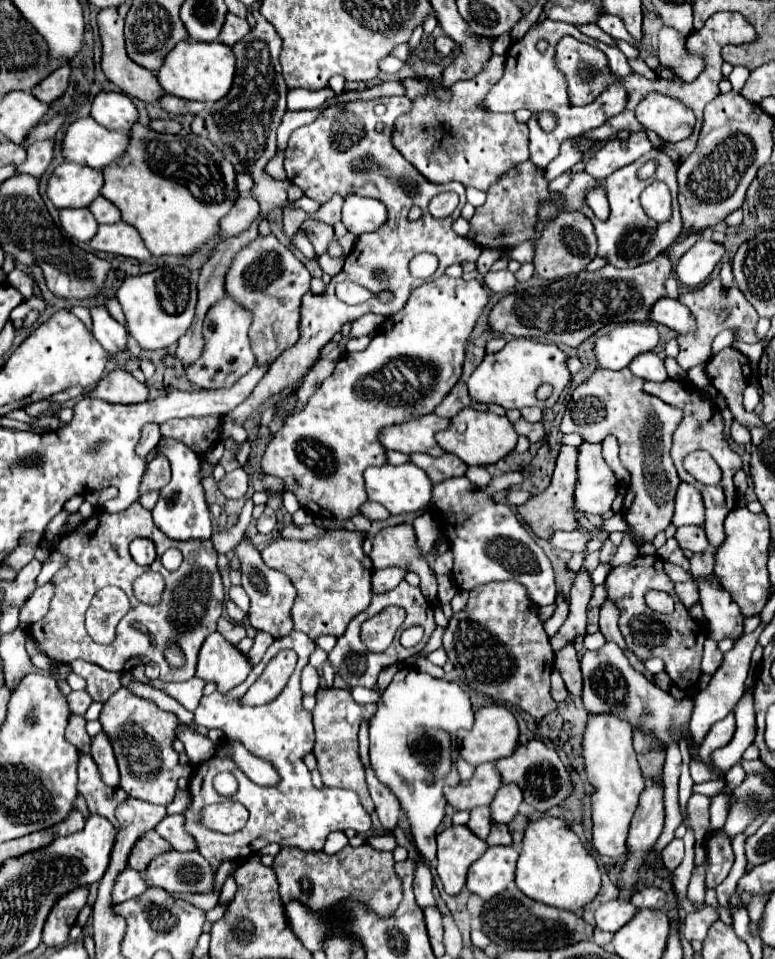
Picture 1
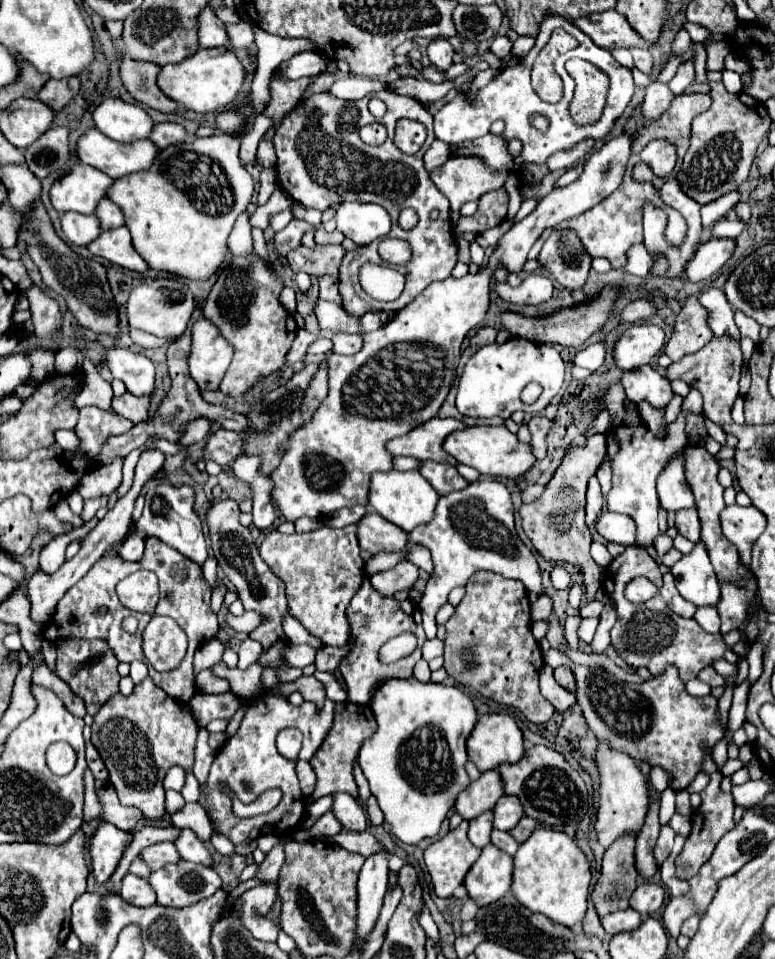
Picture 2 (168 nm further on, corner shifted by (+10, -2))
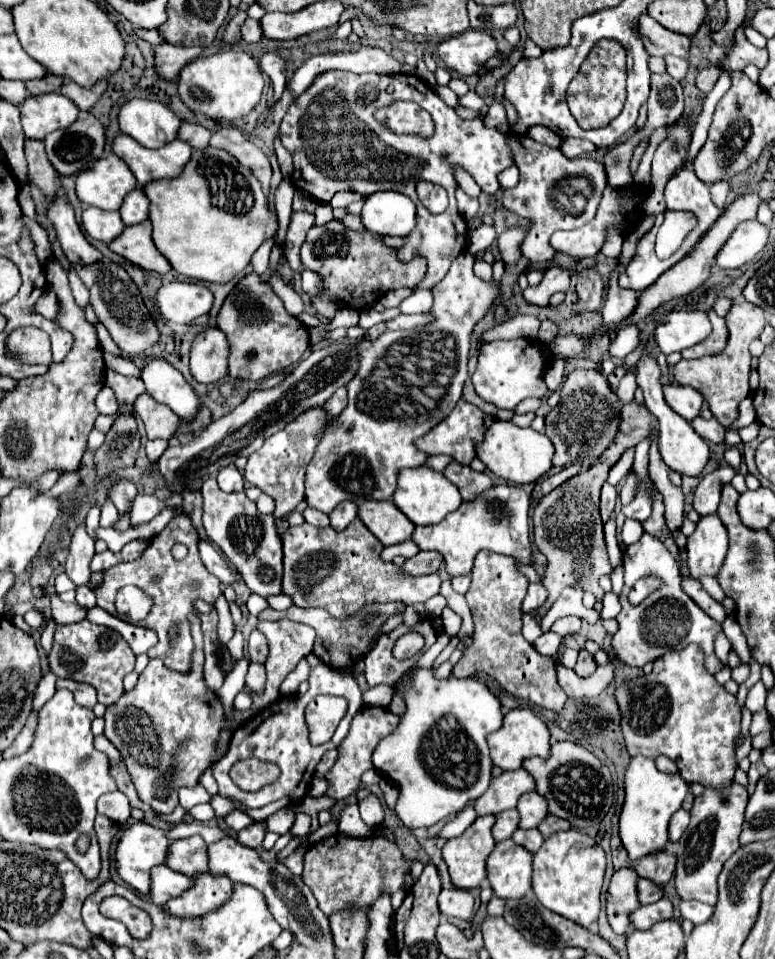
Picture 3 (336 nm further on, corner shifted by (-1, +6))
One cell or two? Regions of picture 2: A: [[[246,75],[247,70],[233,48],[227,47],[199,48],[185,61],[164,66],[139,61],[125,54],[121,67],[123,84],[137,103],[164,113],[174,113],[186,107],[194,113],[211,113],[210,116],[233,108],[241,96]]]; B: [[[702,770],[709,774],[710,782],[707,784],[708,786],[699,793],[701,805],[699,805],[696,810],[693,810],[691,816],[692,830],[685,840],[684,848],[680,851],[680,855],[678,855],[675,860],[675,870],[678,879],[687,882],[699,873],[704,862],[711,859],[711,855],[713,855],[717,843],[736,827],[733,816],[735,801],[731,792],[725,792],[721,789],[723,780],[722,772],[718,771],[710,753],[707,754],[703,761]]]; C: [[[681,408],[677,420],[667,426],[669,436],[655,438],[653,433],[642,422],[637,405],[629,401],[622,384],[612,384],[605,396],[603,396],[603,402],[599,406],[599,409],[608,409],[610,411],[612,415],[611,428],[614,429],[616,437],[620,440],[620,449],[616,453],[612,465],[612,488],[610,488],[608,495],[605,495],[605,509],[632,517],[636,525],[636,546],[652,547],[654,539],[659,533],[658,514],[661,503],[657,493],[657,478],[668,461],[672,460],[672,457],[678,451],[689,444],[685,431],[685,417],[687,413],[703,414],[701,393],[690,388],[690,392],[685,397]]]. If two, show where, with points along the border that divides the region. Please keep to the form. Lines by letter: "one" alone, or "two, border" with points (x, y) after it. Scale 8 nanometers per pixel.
A: two, border (161, 66), (156, 78), (157, 86), (172, 98), (180, 108)
B: one
C: one

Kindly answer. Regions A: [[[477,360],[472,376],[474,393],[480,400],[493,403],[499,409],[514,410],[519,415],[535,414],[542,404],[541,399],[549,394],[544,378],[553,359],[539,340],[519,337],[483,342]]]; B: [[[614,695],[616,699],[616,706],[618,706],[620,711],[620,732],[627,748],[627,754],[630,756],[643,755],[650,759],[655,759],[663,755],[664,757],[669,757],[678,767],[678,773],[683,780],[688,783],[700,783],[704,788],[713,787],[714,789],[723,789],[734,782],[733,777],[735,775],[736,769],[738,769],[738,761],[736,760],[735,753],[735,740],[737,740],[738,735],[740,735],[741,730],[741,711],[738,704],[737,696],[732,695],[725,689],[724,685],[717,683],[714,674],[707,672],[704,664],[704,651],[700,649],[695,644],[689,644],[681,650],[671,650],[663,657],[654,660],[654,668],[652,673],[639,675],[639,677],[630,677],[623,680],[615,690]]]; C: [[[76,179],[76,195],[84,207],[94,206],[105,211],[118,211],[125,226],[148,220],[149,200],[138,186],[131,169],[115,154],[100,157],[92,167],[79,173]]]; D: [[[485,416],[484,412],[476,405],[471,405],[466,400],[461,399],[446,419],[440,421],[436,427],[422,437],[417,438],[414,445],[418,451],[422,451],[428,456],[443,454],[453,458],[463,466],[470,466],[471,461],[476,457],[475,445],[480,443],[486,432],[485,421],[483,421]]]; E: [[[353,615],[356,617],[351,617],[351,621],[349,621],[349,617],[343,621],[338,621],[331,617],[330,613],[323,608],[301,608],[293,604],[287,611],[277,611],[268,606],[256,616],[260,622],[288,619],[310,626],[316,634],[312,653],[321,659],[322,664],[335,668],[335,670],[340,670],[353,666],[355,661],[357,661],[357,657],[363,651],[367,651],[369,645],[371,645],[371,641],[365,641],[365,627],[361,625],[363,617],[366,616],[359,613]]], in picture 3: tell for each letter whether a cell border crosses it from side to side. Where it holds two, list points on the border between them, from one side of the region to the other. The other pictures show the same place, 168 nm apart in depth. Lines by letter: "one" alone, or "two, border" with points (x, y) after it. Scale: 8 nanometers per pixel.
A: two, border (540, 400), (536, 397), (529, 397), (522, 400), (513, 409)
B: one
C: two, border (138, 186), (133, 188), (123, 198), (118, 210)
D: one
E: one

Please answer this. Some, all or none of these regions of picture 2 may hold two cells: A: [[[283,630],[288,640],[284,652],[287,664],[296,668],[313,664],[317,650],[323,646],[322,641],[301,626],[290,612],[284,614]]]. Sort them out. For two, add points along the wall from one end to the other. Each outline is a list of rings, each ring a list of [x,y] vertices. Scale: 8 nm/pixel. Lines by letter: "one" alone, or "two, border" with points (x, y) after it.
A: two, border (288, 643), (306, 643), (316, 650)

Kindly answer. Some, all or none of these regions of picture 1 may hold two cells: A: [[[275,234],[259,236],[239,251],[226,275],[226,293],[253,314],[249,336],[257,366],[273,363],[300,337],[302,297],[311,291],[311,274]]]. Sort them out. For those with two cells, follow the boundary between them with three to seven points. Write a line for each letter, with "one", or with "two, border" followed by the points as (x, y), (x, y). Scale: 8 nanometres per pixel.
A: one

